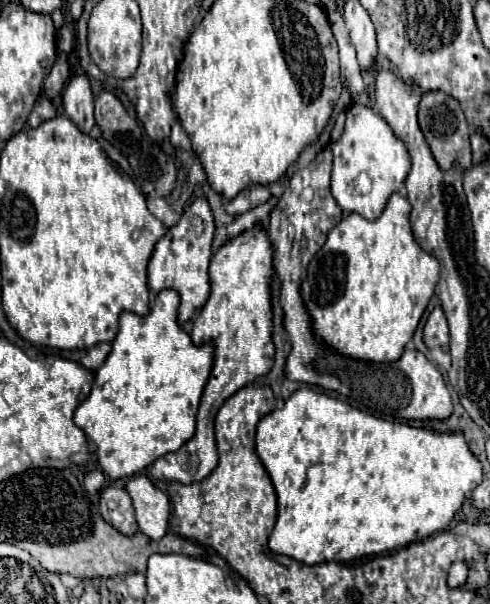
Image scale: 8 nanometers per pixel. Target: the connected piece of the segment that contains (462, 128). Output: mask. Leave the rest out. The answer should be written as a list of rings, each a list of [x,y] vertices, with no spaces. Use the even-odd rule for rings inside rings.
[[[427,91],[423,93],[421,97],[421,103],[419,103],[419,125],[421,125],[421,131],[425,133],[425,139],[431,147],[431,153],[435,157],[435,161],[439,163],[439,167],[443,171],[451,169],[451,165],[457,161],[457,157],[461,157],[461,145],[465,141],[465,165],[471,165],[471,147],[469,147],[469,125],[467,125],[467,119],[459,107],[459,103],[443,93],[443,91]]]

